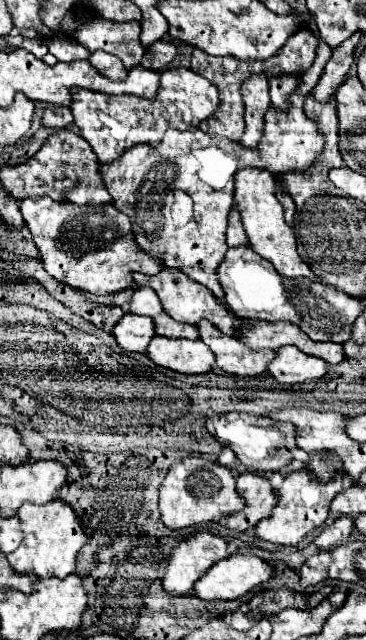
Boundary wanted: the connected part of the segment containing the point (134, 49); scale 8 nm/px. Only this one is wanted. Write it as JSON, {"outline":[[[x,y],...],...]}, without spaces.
{"outline":[[[95,16],[93,20],[87,22],[87,26],[83,24],[75,32],[75,40],[85,48],[89,48],[91,52],[103,50],[121,58],[123,66],[131,70],[133,66],[139,66],[145,54],[139,34],[141,34],[141,26],[137,21],[111,22]]]}

